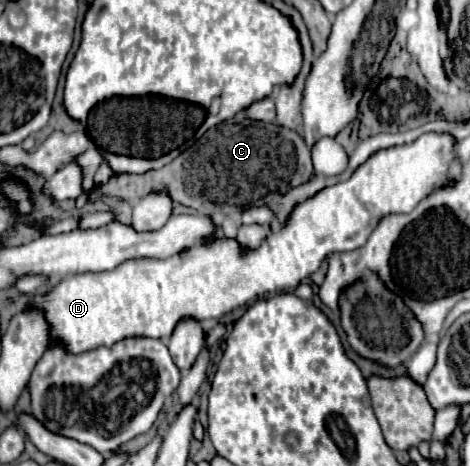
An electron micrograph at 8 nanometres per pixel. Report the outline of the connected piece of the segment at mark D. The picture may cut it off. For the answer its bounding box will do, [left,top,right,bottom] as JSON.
[25,132,451,354]

